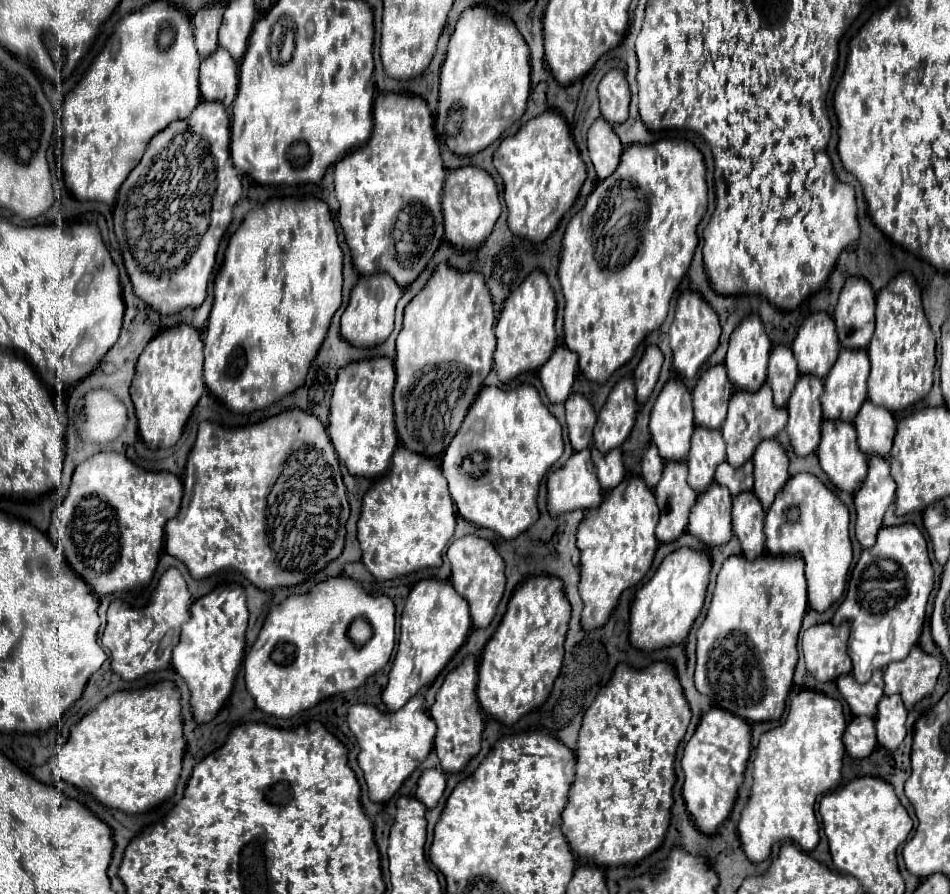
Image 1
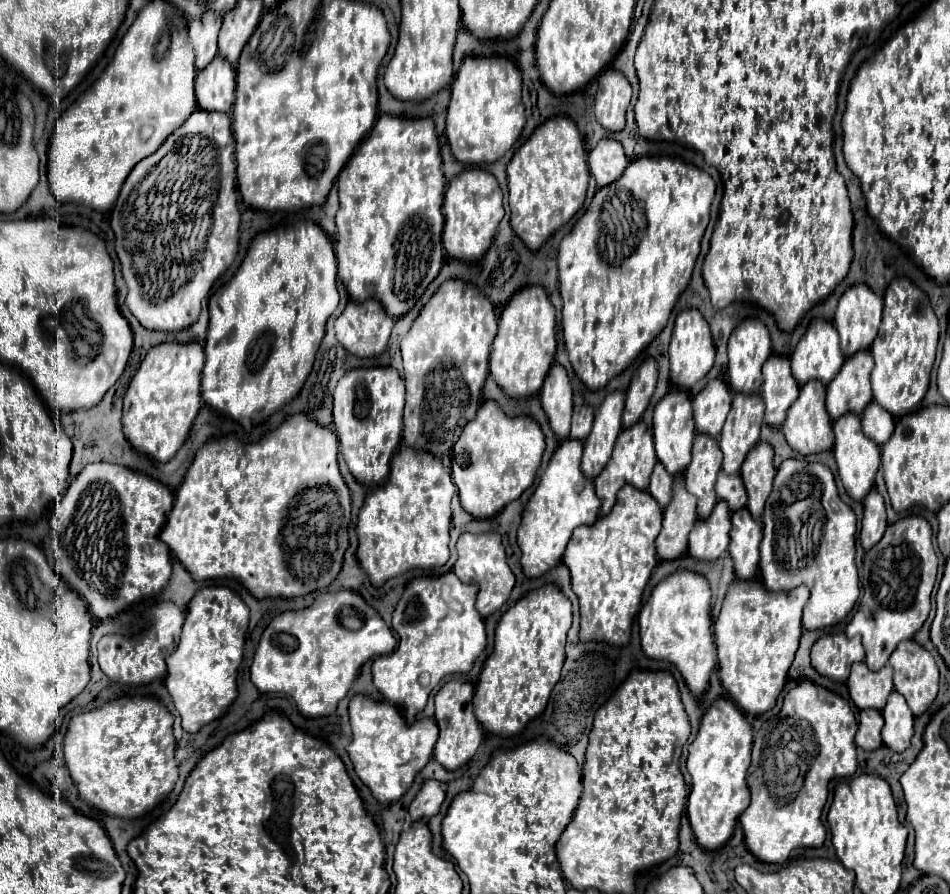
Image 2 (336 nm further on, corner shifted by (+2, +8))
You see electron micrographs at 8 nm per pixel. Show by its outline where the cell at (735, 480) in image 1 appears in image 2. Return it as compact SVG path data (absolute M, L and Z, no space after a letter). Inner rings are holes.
M721 472L717 478L717 484L715 484L715 490L717 490L719 500L725 500L731 512L747 506L747 492L745 492L743 480L739 476L729 476L729 474Z

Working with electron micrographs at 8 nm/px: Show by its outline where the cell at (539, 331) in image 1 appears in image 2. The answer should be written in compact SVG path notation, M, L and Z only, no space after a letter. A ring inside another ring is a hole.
M527 286L521 294L515 294L501 312L499 332L489 358L491 378L509 398L537 396L555 362L555 348L555 308L541 286Z

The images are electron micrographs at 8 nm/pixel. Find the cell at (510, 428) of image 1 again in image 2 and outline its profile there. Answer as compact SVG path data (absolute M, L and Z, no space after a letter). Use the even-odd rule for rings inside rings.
M485 400L477 412L477 418L469 422L469 426L465 426L461 438L457 440L457 446L453 446L451 450L451 476L455 486L459 488L463 510L469 512L473 518L491 518L497 512L501 512L509 502L517 500L533 484L535 472L541 464L543 450L545 438L539 424L533 418L509 418L493 400Z

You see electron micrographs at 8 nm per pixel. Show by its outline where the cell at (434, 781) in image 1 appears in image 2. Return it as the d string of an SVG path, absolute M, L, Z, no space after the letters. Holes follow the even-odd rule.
M425 780L425 784L419 790L419 794L415 796L415 800L409 806L411 820L417 822L417 820L433 818L439 812L443 800L445 800L445 788L441 786L441 782Z

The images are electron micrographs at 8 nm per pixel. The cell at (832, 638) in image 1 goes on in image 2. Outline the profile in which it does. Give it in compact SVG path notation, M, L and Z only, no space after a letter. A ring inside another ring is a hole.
M829 634L819 638L811 648L811 664L821 674L835 682L847 682L849 670L855 662L865 658L861 638L847 638L845 634Z

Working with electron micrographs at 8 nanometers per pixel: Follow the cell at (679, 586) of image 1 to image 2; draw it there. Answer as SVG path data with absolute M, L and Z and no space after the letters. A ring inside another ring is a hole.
M681 570L663 578L639 612L641 646L653 660L673 662L683 674L693 696L703 696L709 688L711 674L717 666L717 646L711 620L711 588L709 582L695 572Z

